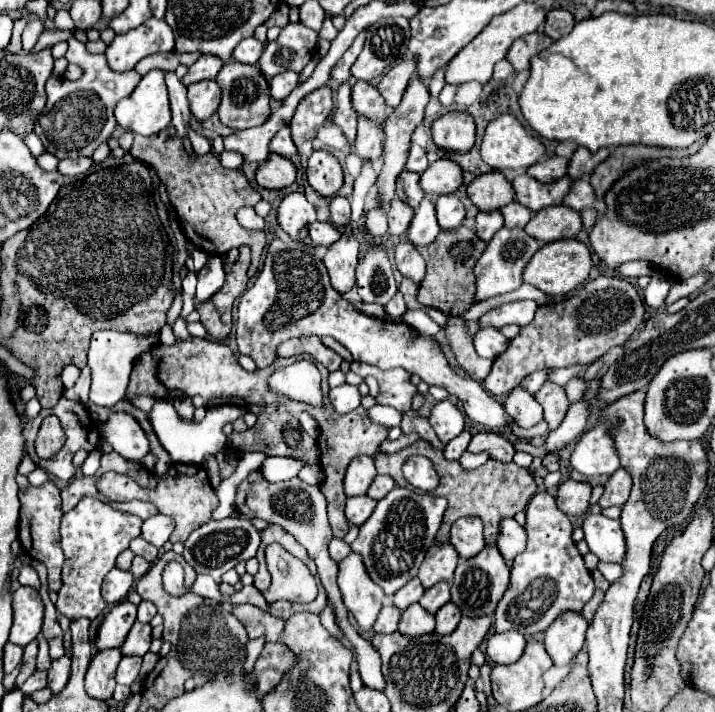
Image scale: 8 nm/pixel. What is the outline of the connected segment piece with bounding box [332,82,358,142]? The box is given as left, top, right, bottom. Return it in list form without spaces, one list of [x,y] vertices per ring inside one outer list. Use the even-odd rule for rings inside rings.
[[[342,82],[340,90],[336,92],[336,110],[334,110],[334,118],[332,120],[342,128],[346,138],[350,142],[354,142],[358,114],[354,112],[352,102],[350,102],[350,82]]]

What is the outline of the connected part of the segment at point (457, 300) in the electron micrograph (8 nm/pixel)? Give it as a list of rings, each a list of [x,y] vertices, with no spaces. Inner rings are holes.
[[[460,226],[456,230],[442,230],[432,246],[416,246],[416,250],[426,260],[426,278],[418,288],[418,302],[424,306],[438,308],[448,316],[461,316],[470,308],[472,296],[476,292],[474,284],[474,264],[482,256],[486,242],[476,236],[474,230]]]

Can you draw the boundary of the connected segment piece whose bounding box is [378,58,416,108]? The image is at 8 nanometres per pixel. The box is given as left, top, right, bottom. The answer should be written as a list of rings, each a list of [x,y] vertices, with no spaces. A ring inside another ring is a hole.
[[[408,58],[408,60],[402,60],[398,66],[394,66],[392,70],[388,70],[386,76],[380,80],[378,90],[386,98],[390,108],[396,108],[400,104],[402,94],[408,82],[412,80],[414,72],[416,72],[416,58]]]

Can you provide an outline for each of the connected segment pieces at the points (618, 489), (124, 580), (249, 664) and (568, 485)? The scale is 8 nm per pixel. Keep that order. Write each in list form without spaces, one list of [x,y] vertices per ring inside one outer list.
[[[616,470],[616,474],[610,476],[610,480],[606,482],[606,490],[598,502],[600,508],[608,508],[608,506],[624,506],[624,502],[630,496],[630,488],[632,488],[632,478],[626,470]]]
[[[112,568],[108,572],[108,576],[104,578],[102,582],[102,594],[104,594],[104,600],[108,606],[114,606],[118,604],[120,600],[126,598],[130,586],[132,586],[132,572],[124,572],[124,570],[118,570],[118,568]]]
[[[264,637],[254,640],[249,640],[247,644],[246,661],[242,668],[244,674],[248,675],[252,673],[254,664],[258,659],[258,656],[260,656],[262,648],[264,647],[265,643],[266,641]]]
[[[566,480],[558,486],[556,502],[564,514],[582,516],[590,506],[590,496],[592,496],[592,486],[588,482]]]

